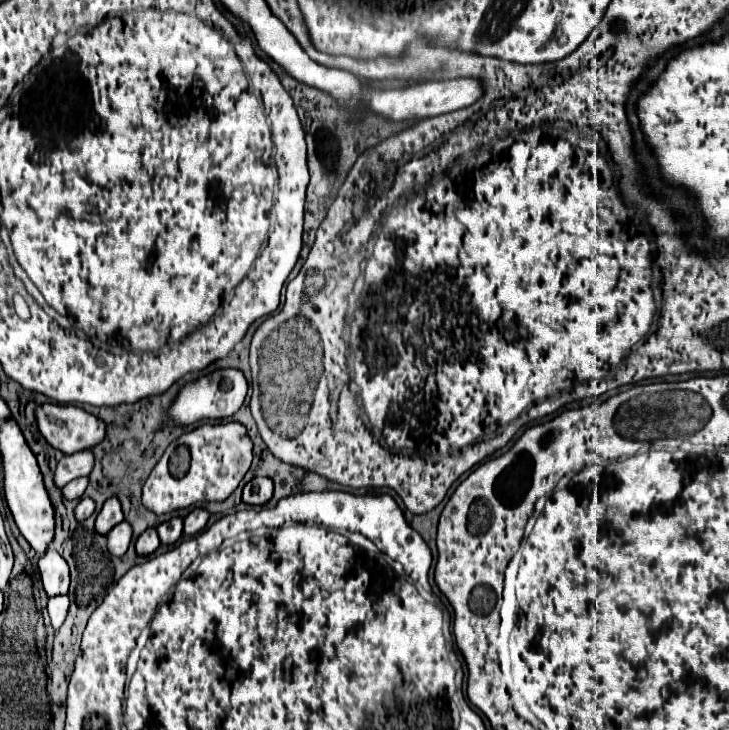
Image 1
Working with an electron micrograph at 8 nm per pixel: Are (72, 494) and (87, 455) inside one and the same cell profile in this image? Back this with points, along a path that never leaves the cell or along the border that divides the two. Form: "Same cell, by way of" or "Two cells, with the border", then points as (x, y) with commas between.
Two cells, with the border (62, 489), (65, 484), (68, 484), (75, 478), (88, 477)

